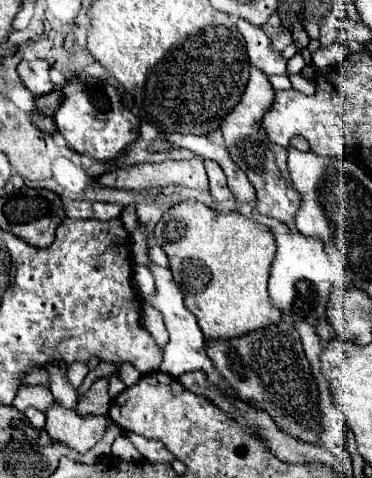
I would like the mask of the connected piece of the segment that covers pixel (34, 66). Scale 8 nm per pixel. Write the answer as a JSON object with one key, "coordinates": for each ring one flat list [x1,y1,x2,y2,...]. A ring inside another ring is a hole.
{"coordinates":[[22,60,18,64,18,76,22,80,22,84,34,94,34,96,42,96,54,90,54,84,50,82,50,66,46,60]]}

